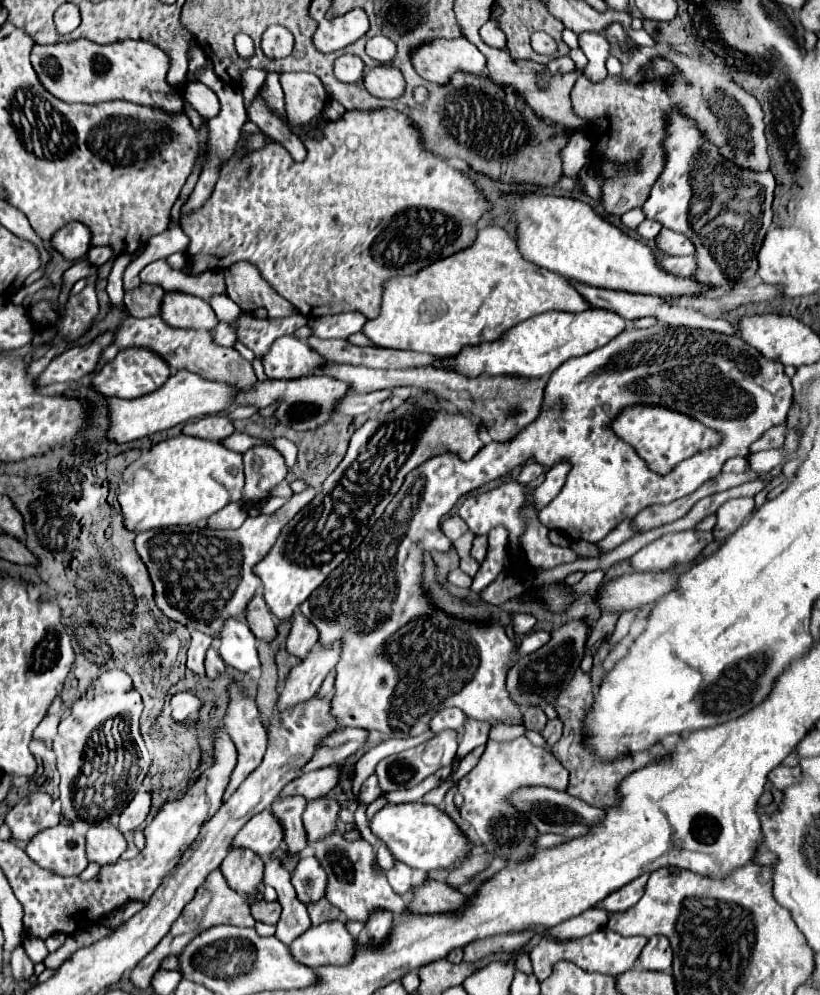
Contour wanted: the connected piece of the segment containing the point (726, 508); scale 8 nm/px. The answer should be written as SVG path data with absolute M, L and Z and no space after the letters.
M731 499L731 501L723 503L717 509L717 525L713 527L715 541L723 541L737 527L741 527L743 521L753 513L753 509L755 507L751 507L751 503L743 503L743 499Z

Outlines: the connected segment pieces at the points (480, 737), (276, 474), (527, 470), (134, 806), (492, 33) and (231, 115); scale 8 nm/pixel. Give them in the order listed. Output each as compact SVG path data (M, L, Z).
M467 717L467 719L465 719L465 725L463 725L463 735L461 735L461 741L459 741L455 759L461 759L461 757L465 757L469 751L473 751L475 747L485 745L485 741L487 741L487 737L489 737L489 729L491 729L489 723L485 723L485 721L475 721L475 719Z
M269 445L253 447L243 453L245 463L245 487L243 501L247 505L257 505L271 497L271 491L287 475L285 459Z
M539 463L523 465L523 469L521 469L521 473L519 473L517 479L519 479L523 485L527 485L527 483L531 483L533 479L537 479L541 473L546 471L547 467Z
M137 793L133 797L133 801L127 805L127 809L121 813L117 829L123 835L137 829L145 821L145 817L149 813L149 807L151 807L151 795L149 793Z
M497 1L493 3L493 11L491 11L491 19L483 25L483 41L491 47L499 47L499 49L505 49L507 47L507 37L505 33L501 31L499 27L499 17L503 15L503 9L497 7Z
M198 46L192 47L192 50L189 52L189 72L196 73L199 82L205 83L217 97L219 97L219 103L221 103L221 109L219 109L219 113L213 117L213 119L209 119L207 121L207 127L209 127L209 143L211 143L211 155L209 155L209 161L207 161L207 165L203 167L203 171L201 171L201 175L199 175L199 181L197 181L197 185L195 185L195 189L193 189L193 193L191 193L191 197L189 197L189 201L183 205L183 213L189 213L191 209L197 209L197 207L201 207L205 201L207 201L207 197L211 195L211 191L213 191L213 185L215 185L215 181L217 181L217 177L219 177L219 169L221 169L221 165L231 157L231 153L233 153L233 149L235 149L235 143L237 143L237 139L239 139L239 131L241 131L241 127L243 127L243 123L247 121L247 109L245 109L245 103L243 103L243 95L241 95L241 89L235 89L235 85L223 85L223 83L219 83L217 81L217 77L215 77L215 73L213 69L204 68L208 58L203 50Z

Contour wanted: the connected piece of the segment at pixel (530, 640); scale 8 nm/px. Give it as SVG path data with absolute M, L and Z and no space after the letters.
M545 631L529 633L529 635L523 637L519 649L521 649L523 653L533 653L533 651L537 651L539 647L543 647L547 641L549 641L549 633L545 633Z

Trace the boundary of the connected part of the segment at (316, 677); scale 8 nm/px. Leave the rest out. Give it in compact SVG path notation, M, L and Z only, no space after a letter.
M341 639L329 645L317 643L317 647L301 661L301 665L291 669L285 681L285 689L277 701L277 707L285 709L299 701L307 701L307 697L313 697L319 691L319 685L325 679L325 675L331 669L335 669L339 657L341 657Z

